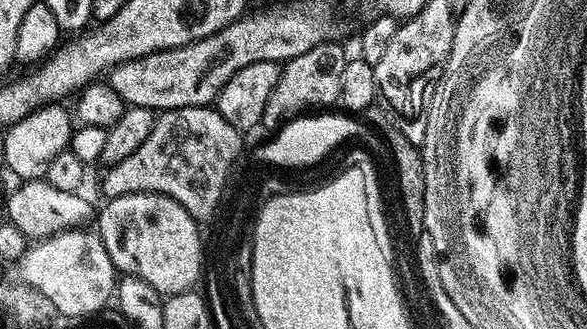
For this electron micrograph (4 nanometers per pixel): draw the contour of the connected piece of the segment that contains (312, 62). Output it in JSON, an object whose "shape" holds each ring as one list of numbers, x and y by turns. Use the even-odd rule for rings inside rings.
{"shape":[[325,42,315,49,285,61,281,76,271,92,271,97,264,106,261,127,267,128,267,133,273,134,283,124,309,113,311,110,322,110,325,104,338,104,340,94,340,74,344,70,348,53,338,42]]}

